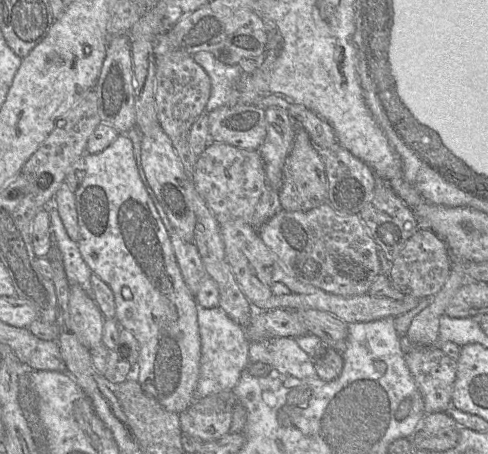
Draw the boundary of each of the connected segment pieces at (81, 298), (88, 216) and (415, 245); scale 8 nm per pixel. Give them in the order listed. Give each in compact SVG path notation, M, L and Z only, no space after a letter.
M78 285L70 286L69 311L72 327L88 349L102 344L105 317L95 301Z
M119 134L103 151L85 153L71 166L65 181L76 199L80 230L77 243L81 256L92 273L111 288L116 322L120 328L131 332L139 343L138 370L133 378L164 409L179 414L194 402L193 393L199 378L201 342L198 304L184 282L169 233L140 178L132 141L125 134Z
M419 228L393 261L391 280L403 294L422 299L434 297L444 286L452 270L452 257L446 242L430 228Z

